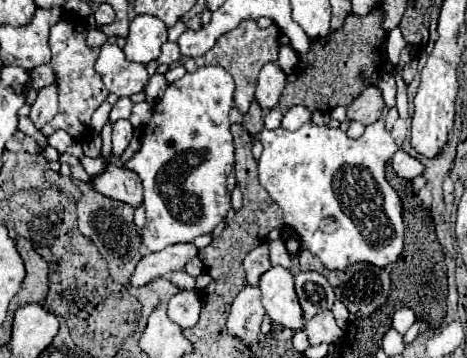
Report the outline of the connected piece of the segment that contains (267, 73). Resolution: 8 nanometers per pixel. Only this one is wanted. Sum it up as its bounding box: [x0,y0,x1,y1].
[255,63,285,111]

